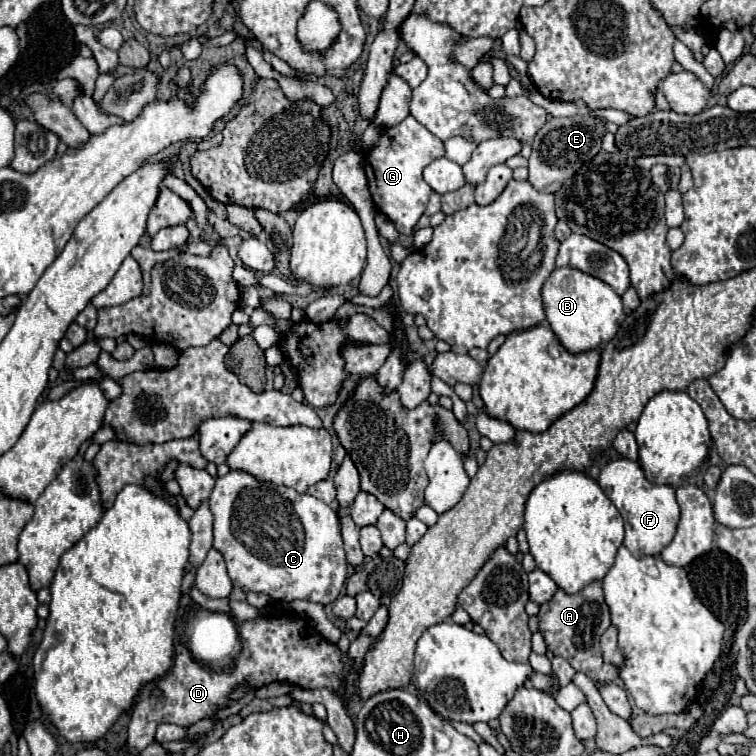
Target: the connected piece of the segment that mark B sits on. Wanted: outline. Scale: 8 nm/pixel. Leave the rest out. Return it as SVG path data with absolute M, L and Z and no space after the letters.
M558 267L550 273L542 287L542 301L552 331L570 353L590 351L608 343L626 317L622 299L608 283L572 267Z

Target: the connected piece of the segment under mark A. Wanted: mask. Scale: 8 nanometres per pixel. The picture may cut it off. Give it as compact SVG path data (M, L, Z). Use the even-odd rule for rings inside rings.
M592 581L576 595L570 595L570 593L558 589L552 595L552 599L540 607L538 619L540 619L540 629L546 639L546 645L554 655L564 657L576 671L586 673L596 683L610 683L610 681L618 679L618 669L614 665L606 665L598 651L598 639L610 625L610 609L604 601L600 581Z

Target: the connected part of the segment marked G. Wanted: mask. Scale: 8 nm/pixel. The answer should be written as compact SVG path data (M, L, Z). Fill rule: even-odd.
M408 115L400 125L382 131L370 149L364 147L360 137L350 137L348 143L352 151L364 153L364 171L378 211L382 211L396 225L400 235L414 233L414 225L422 217L432 193L430 185L422 177L422 171L432 161L444 157L444 143L422 127L412 115Z

